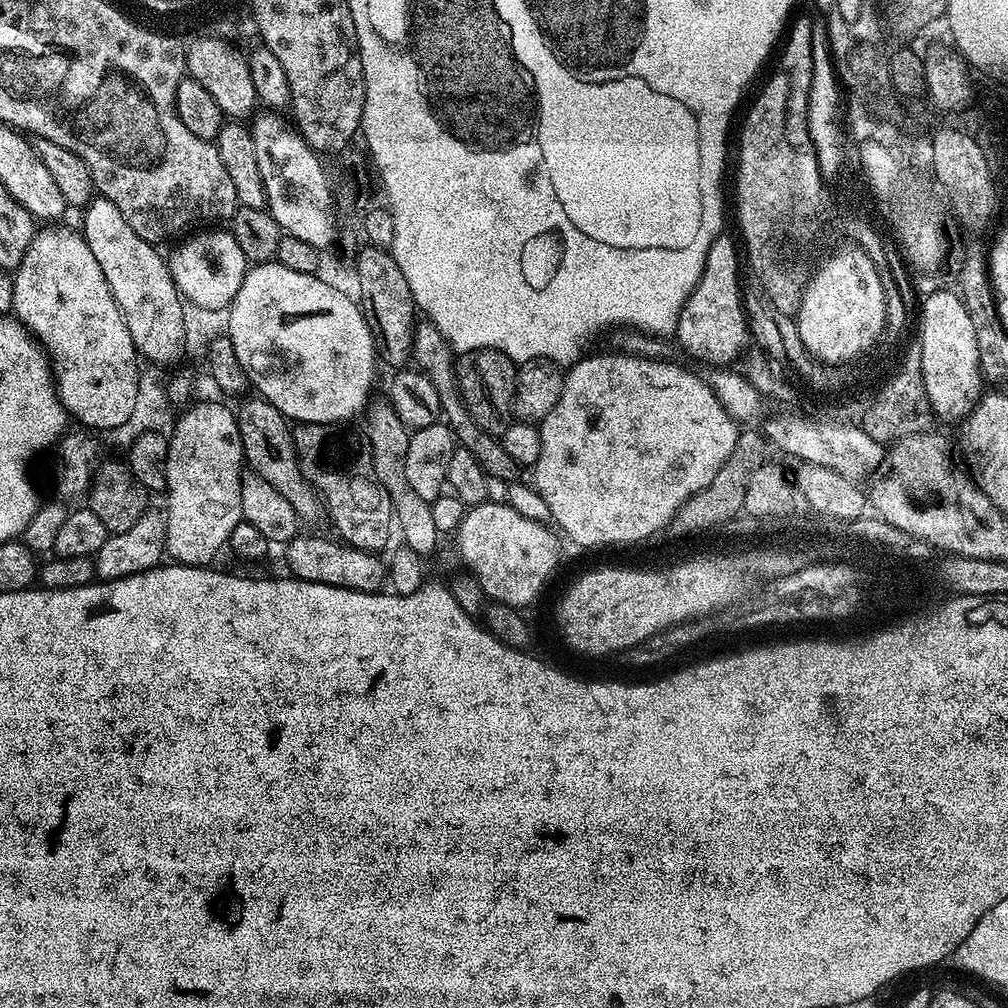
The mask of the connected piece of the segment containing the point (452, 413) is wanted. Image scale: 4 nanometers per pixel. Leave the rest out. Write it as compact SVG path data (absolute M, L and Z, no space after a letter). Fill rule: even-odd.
M420 322L413 327L410 360L419 372L426 378L430 378L434 390L438 390L440 415L443 423L447 424L455 434L457 445L470 450L491 475L511 477L512 468L514 469L513 461L504 455L501 441L493 436L491 432L482 430L482 426L478 426L478 422L474 422L474 418L460 393L460 383L456 377L457 357L454 355L452 347L448 345L448 339L432 323L422 322L421 324Z

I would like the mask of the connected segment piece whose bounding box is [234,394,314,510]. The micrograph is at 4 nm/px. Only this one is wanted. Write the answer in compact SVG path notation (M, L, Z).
M252 394L249 400L244 400L240 405L235 405L238 434L242 438L246 464L255 475L266 478L280 494L298 510L304 510L312 504L314 489L304 479L300 469L300 459L296 457L296 447L292 437L293 425L288 417L269 401L259 394Z

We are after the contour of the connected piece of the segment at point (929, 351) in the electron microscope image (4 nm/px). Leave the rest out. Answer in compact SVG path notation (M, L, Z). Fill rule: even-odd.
M948 291L930 294L920 306L918 341L921 344L922 379L930 406L937 417L949 416L959 421L971 412L982 395L978 338L974 338L970 314L966 314L966 306Z

